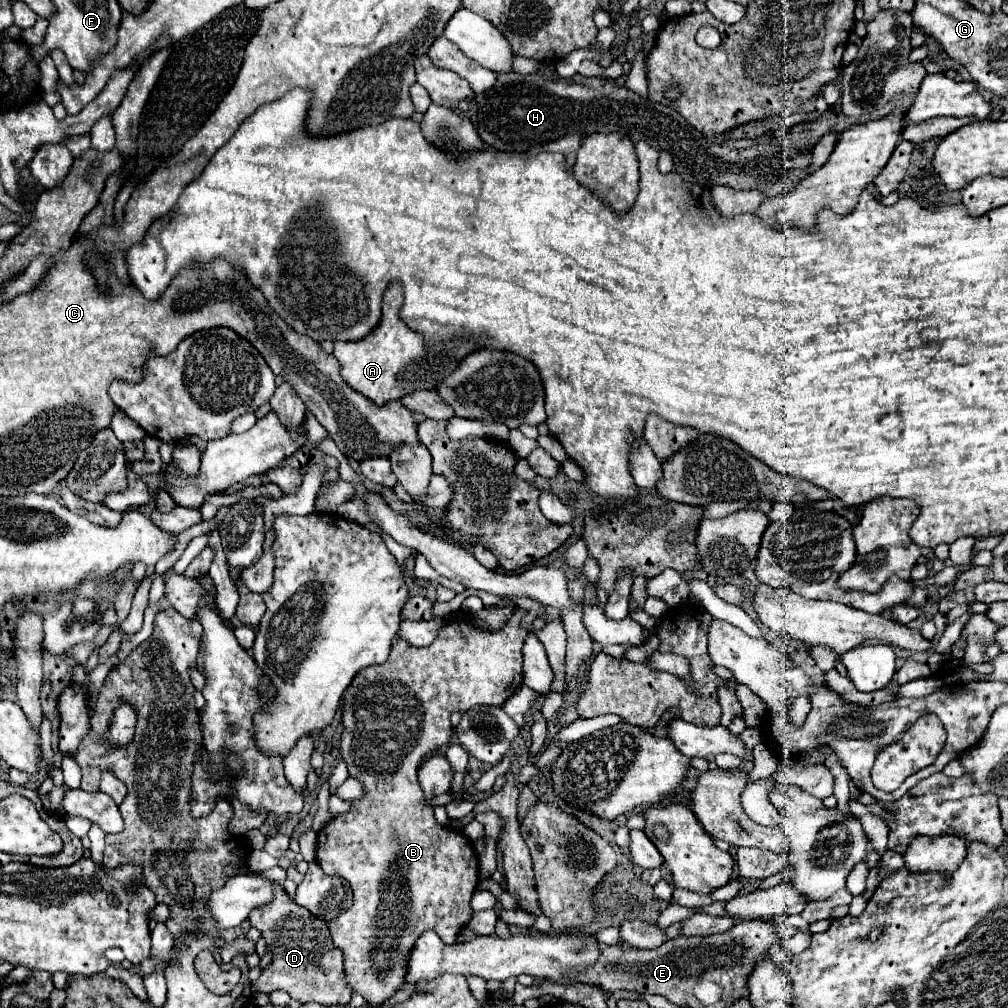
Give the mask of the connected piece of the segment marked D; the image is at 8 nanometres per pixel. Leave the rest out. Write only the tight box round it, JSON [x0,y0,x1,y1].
[248,883,352,1007]

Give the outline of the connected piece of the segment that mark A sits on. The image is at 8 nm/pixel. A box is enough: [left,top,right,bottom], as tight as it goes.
[334,283,476,405]

